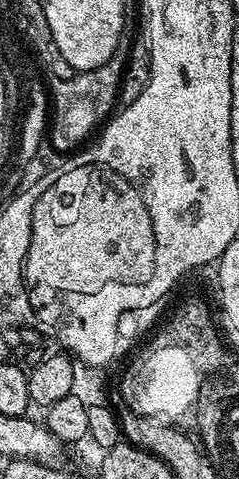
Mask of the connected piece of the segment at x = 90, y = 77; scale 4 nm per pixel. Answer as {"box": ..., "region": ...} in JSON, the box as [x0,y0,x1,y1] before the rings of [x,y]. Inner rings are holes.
{"box":[49,45,128,152],"region":[[[120,45],[113,57],[105,61],[105,65],[92,71],[78,72],[72,79],[54,80],[55,99],[53,95],[53,114],[49,119],[49,140],[54,151],[74,152],[78,143],[86,144],[92,138],[91,131],[100,130],[101,124],[112,114],[111,106],[116,106],[119,83],[123,80],[123,69],[127,66],[128,54],[128,48]]]}

